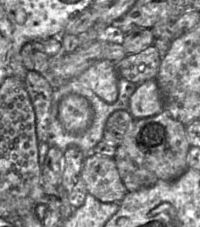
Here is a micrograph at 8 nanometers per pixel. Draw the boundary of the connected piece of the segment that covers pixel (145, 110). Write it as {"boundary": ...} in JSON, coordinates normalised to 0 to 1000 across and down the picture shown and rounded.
{"boundary":[[[780,348],[685,374],[645,436],[645,498],[670,524],[790,507],[815,489],[800,396]]]}

